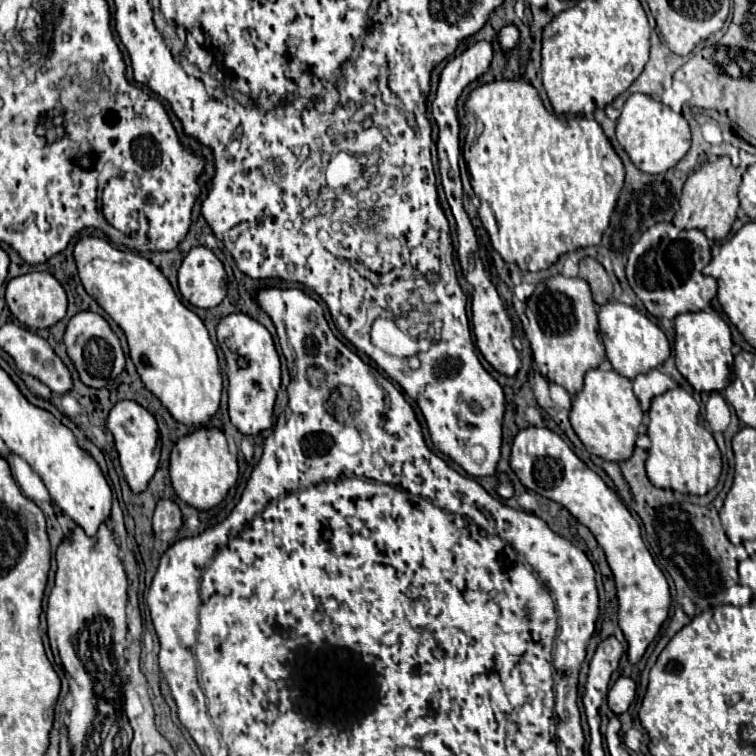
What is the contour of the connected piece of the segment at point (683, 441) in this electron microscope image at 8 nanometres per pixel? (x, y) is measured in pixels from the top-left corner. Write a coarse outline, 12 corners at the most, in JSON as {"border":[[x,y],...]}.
{"border":[[668,390],[648,410],[646,474],[704,496],[722,456],[698,402]]}

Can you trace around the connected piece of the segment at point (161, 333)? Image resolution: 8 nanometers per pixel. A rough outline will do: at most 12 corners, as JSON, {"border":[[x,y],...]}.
{"border":[[78,240],[86,292],[176,422],[220,408],[218,354],[164,274]]}

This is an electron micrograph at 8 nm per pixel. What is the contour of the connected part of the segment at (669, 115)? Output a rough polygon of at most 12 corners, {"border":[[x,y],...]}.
{"border":[[632,94],[616,140],[648,174],[690,150],[682,114]]}

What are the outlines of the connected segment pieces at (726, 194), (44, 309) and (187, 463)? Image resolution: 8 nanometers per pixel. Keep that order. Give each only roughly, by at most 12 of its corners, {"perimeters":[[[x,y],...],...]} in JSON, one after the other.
{"perimeters":[[[728,156],[684,182],[673,224],[724,240],[740,176]],[[50,272],[6,284],[6,304],[28,328],[66,316],[66,292]],[[218,428],[176,442],[170,480],[196,510],[218,506],[238,462]]]}

